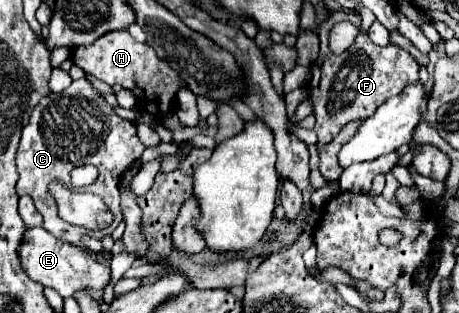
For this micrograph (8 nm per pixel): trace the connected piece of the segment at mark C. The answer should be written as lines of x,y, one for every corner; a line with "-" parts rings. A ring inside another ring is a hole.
87,79
73,81
65,91
61,93
49,93
45,95
37,107
31,113
29,123
23,129
21,143
17,149
17,195
29,195
37,207
37,211
43,215
43,227
59,237
61,241
79,245
83,237
95,237
101,239
105,235
111,235
111,231
123,221
121,207
119,207
119,195
117,195
117,179
121,177
121,171
133,163
133,159
139,159
143,153
143,143
137,139
135,125
117,117
113,107
103,101
103,97
89,85
-
79,165
95,165
99,169
99,177
95,183
85,187
83,191
91,191
105,199
107,207
113,211
115,219
109,227
105,227
103,233
97,235
97,231
89,231
80,227
73,227
59,219
57,207
53,207
53,199
49,199
47,185
55,179
63,181
65,185
71,183
69,173
73,167

